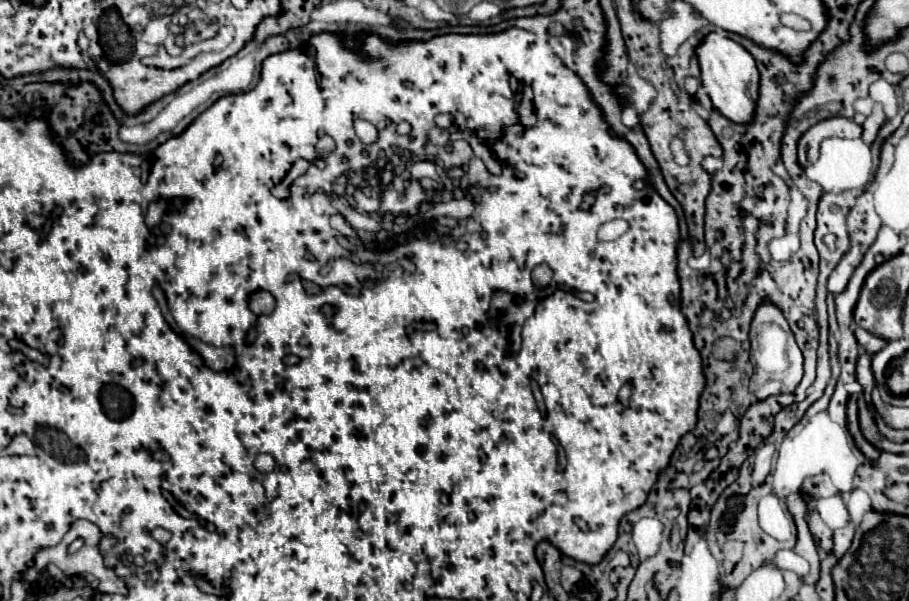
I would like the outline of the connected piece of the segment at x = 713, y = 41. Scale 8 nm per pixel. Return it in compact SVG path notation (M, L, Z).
M710 31L696 47L696 57L700 63L700 81L710 95L714 107L728 119L736 123L750 123L754 113L754 103L758 99L758 69L752 55L728 37Z

